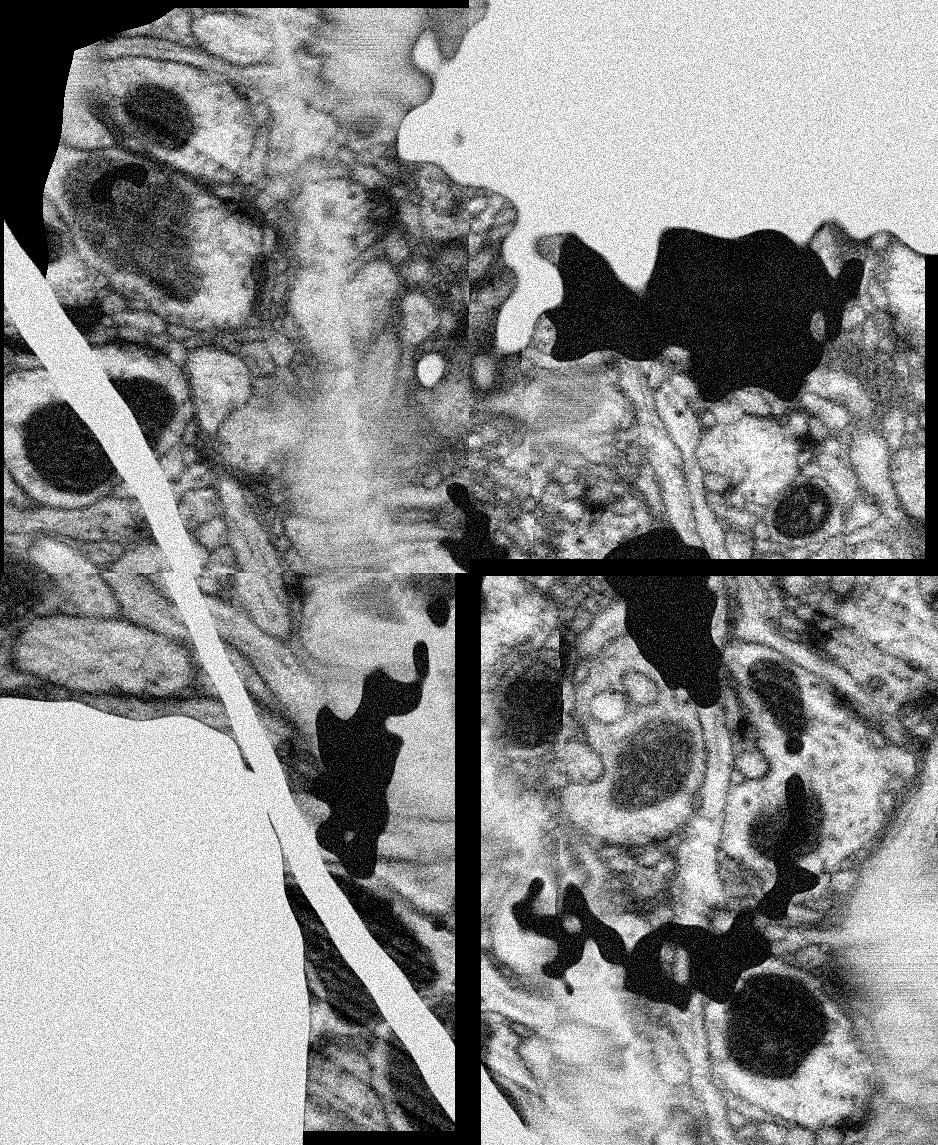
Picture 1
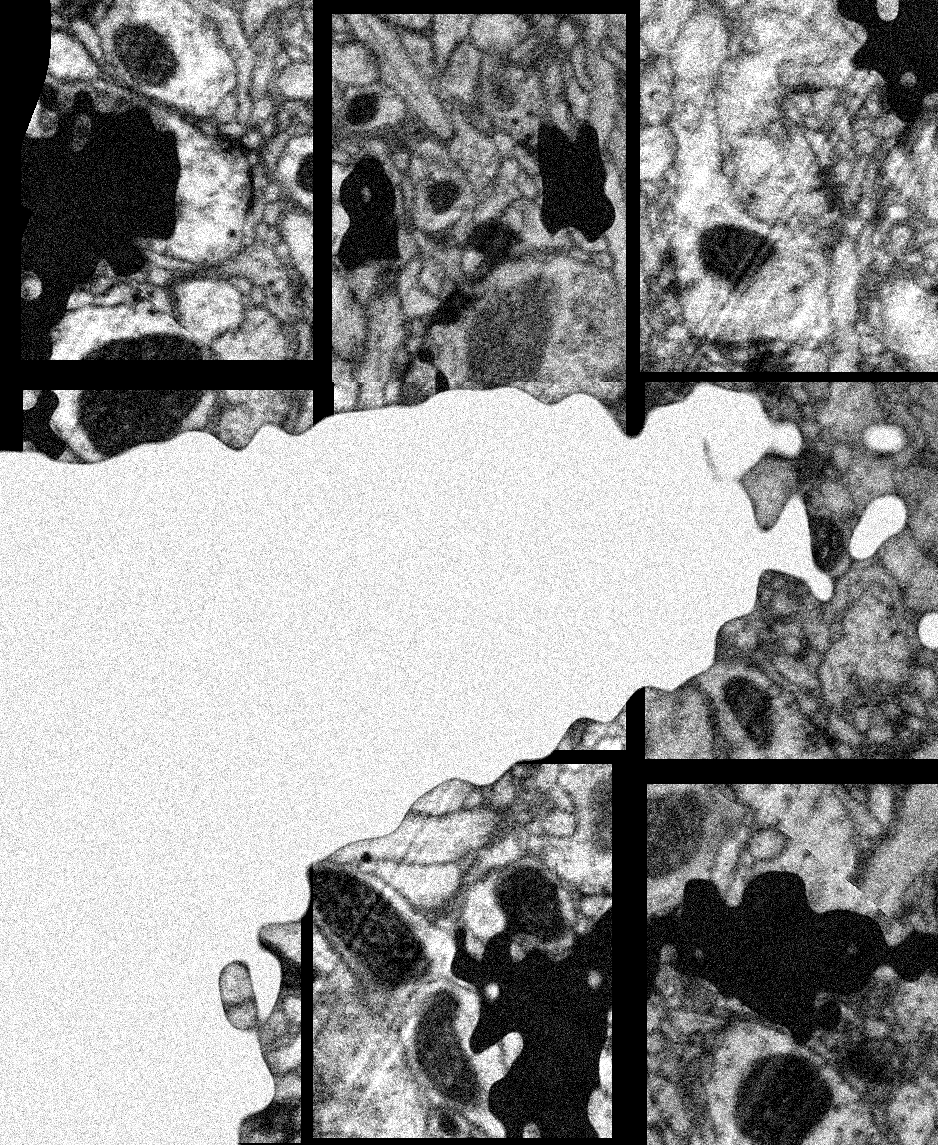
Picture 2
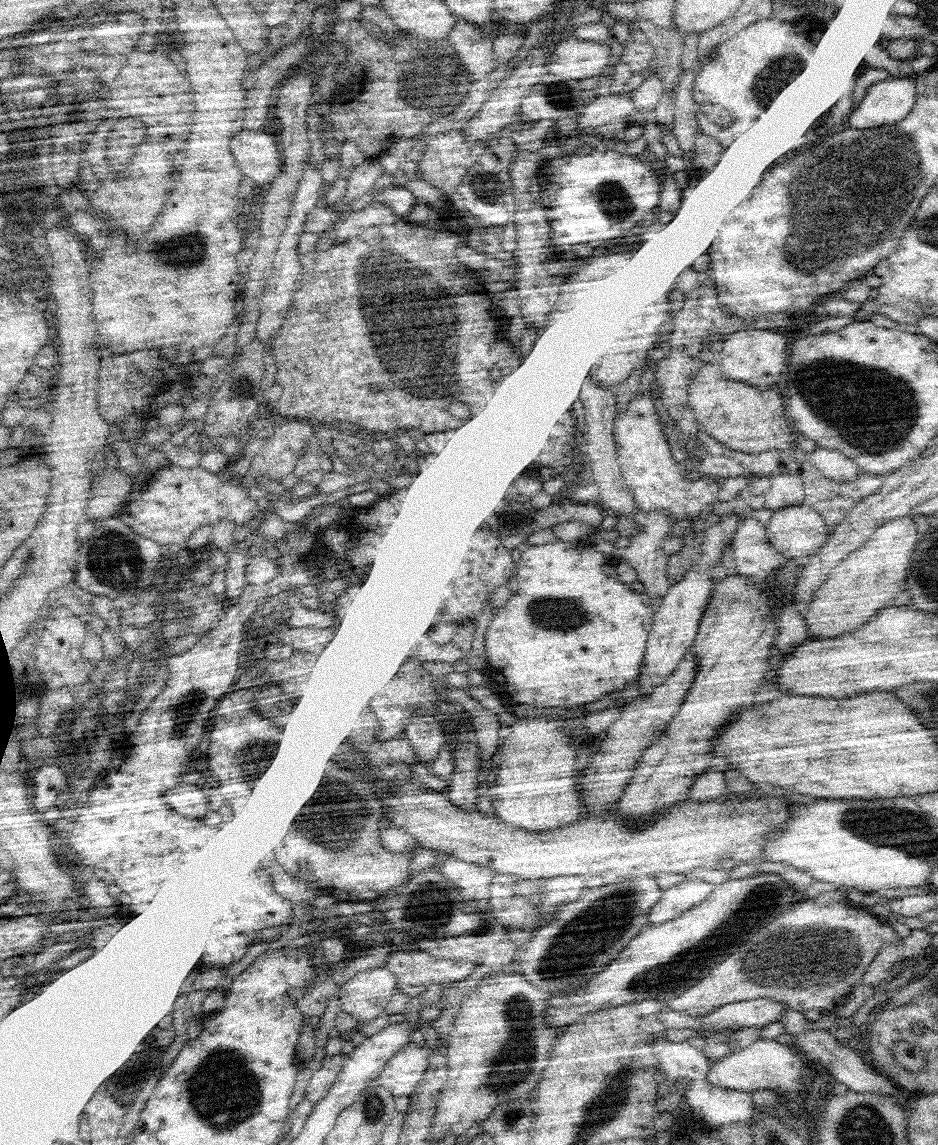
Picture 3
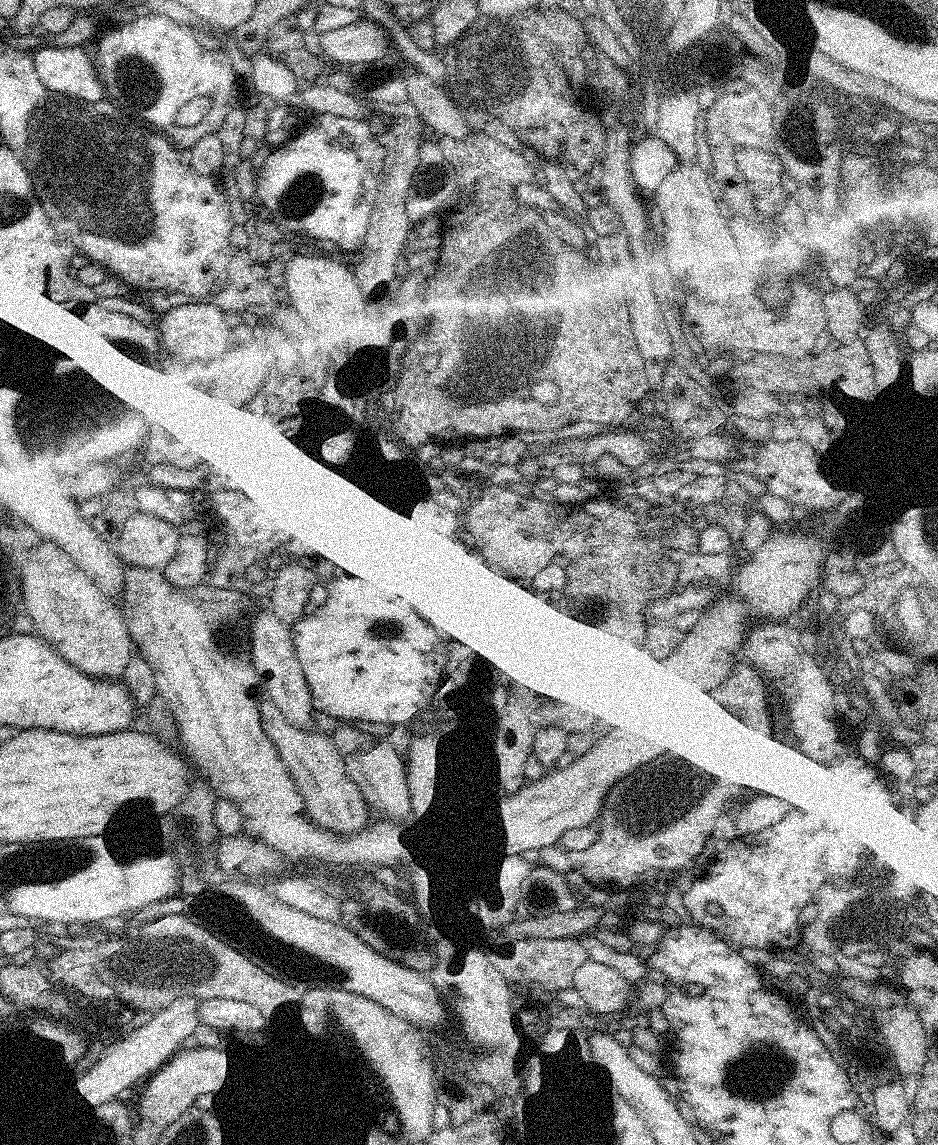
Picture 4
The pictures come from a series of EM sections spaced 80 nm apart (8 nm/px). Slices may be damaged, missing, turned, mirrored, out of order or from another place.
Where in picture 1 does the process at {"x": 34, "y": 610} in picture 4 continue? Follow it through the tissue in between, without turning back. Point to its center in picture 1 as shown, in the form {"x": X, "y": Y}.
{"x": 77, "y": 581}

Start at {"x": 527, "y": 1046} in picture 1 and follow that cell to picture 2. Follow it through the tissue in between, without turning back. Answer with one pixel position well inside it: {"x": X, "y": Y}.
{"x": 514, "y": 1048}

